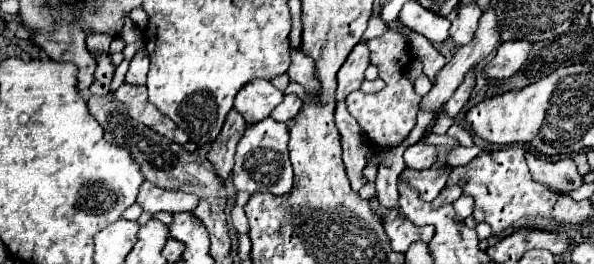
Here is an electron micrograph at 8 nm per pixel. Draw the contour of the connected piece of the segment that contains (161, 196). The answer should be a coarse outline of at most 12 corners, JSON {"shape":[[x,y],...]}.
{"shape":[[144,181],[136,203],[148,211],[192,211],[198,197]]}

